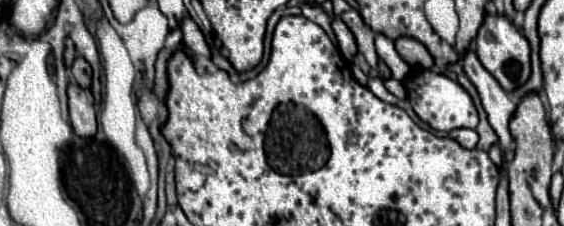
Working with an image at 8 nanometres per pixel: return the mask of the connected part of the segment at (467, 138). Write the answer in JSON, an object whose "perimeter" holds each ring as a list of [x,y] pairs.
{"perimeter":[[[453,129],[449,131],[449,137],[455,139],[465,149],[475,149],[477,145],[477,133],[473,129]]]}

